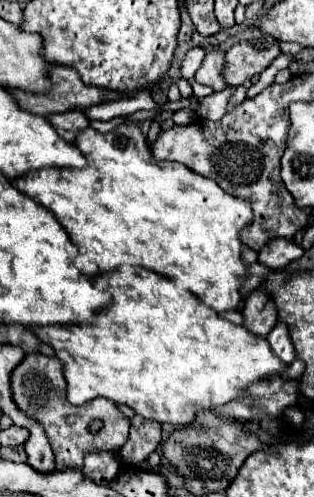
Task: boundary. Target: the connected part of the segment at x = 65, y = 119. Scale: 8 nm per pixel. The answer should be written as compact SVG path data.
M72 110L66 114L56 114L54 118L46 118L56 130L58 134L62 134L62 138L66 138L66 142L74 142L76 134L84 128L88 128L88 118L80 112L80 110Z

